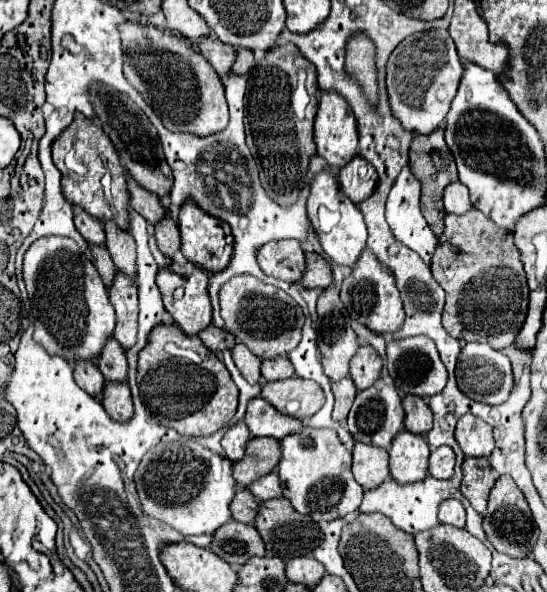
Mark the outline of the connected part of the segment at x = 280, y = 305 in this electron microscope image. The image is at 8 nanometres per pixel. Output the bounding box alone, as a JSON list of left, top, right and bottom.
[220,275,304,359]

